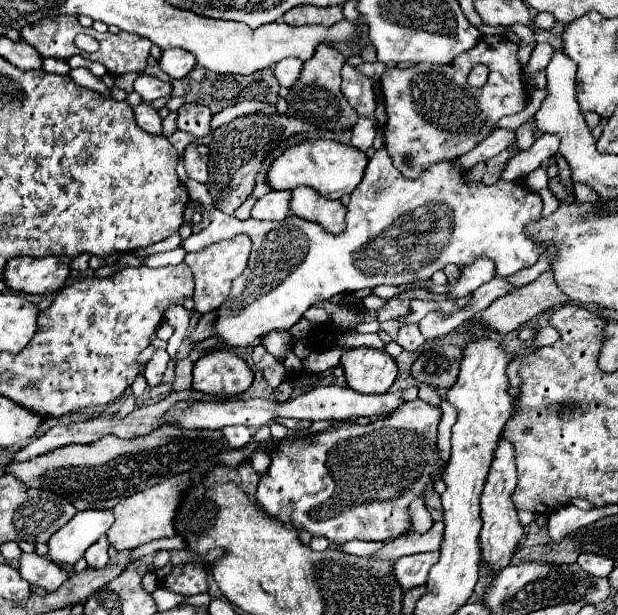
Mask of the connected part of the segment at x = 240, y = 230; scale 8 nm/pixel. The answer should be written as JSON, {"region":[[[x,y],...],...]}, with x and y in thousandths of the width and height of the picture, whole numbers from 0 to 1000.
{"region":[[[623,241],[610,244],[607,254],[597,260],[594,273],[591,273],[591,286],[584,293],[584,299],[571,309],[568,315],[568,332],[565,332],[565,341],[561,341],[561,371],[549,380],[549,384],[536,384],[529,377],[523,377],[523,371],[510,361],[497,361],[497,358],[487,358],[481,351],[464,351],[451,361],[422,361],[422,358],[383,358],[380,351],[371,351],[371,348],[361,348],[358,341],[345,341],[341,345],[341,364],[325,374],[325,377],[316,377],[309,380],[293,400],[303,407],[303,410],[325,410],[335,397],[341,393],[351,393],[351,390],[364,390],[364,387],[377,387],[383,380],[400,380],[409,393],[409,407],[406,407],[406,420],[403,420],[403,429],[396,436],[396,446],[390,446],[380,459],[377,459],[377,468],[374,468],[374,478],[367,481],[367,488],[358,494],[358,501],[351,504],[351,524],[348,524],[348,543],[358,546],[361,556],[367,556],[371,563],[403,563],[409,559],[416,550],[429,546],[432,540],[439,537],[468,537],[477,524],[484,524],[484,517],[494,511],[494,504],[500,504],[506,494],[513,494],[516,488],[529,488],[536,485],[539,478],[558,478],[558,475],[578,475],[578,472],[597,472],[597,468],[607,468],[613,462],[636,462],[636,465],[646,465],[646,462],[662,462],[662,459],[672,459],[672,455],[694,455],[701,449],[701,442],[714,439],[717,433],[723,429],[739,429],[739,433],[759,433],[765,429],[765,423],[785,416],[791,423],[798,423],[801,429],[801,446],[804,449],[827,449],[846,436],[856,436],[862,433],[872,416],[879,413],[882,400],[875,393],[866,393],[856,380],[853,380],[853,371],[856,364],[862,364],[866,358],[875,354],[875,341],[879,341],[879,328],[875,328],[875,319],[866,315],[866,312],[853,312],[846,309],[846,302],[841,296],[801,296],[798,302],[782,302],[782,299],[756,299],[749,296],[749,280],[743,273],[733,273],[733,263],[710,263],[710,267],[701,267],[697,273],[691,273],[675,293],[659,293],[649,286],[649,280],[633,267],[633,257],[626,250]]]}

